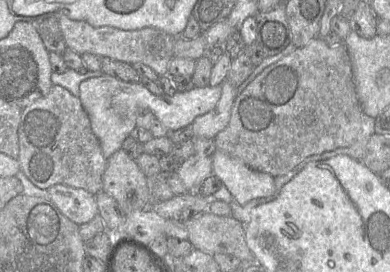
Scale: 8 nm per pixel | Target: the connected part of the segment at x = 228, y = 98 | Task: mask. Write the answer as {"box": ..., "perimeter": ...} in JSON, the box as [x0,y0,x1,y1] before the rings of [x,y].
{"box":[192,81,239,138],"perimeter":[[[224,81],[220,86],[221,96],[216,106],[194,119],[192,137],[215,138],[228,125],[232,106],[239,91],[228,81]]]}

